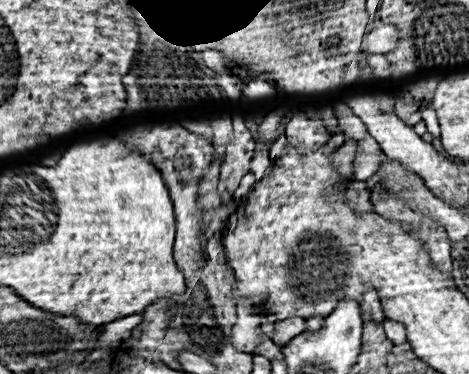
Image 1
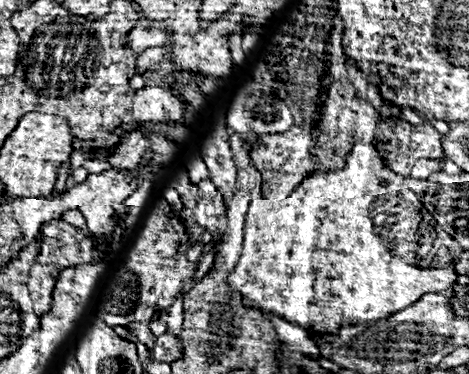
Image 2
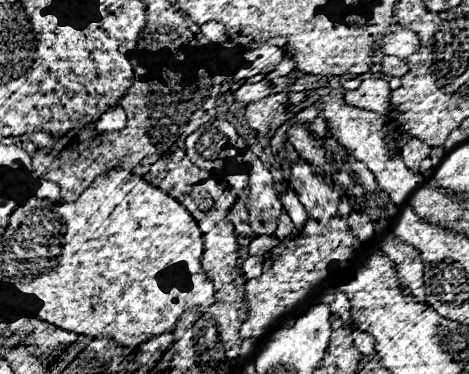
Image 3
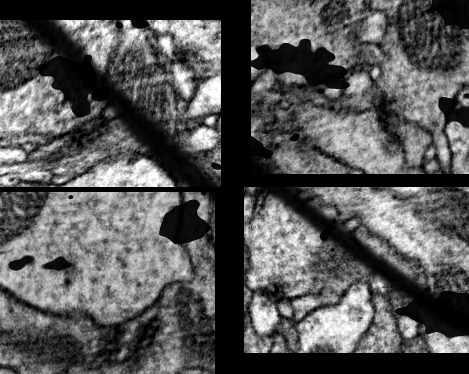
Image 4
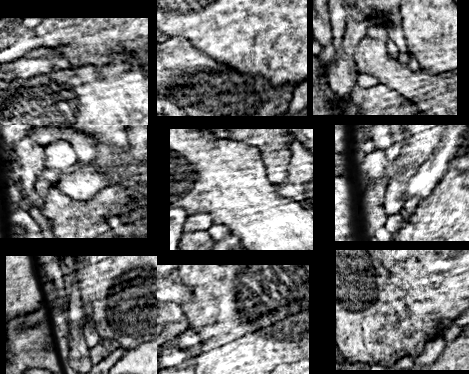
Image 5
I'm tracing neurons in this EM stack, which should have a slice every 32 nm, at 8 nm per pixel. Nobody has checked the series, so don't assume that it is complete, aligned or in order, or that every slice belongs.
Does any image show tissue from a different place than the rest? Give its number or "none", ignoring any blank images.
none

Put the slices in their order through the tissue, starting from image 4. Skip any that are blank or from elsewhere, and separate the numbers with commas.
4, 3, 1, 2, 5

